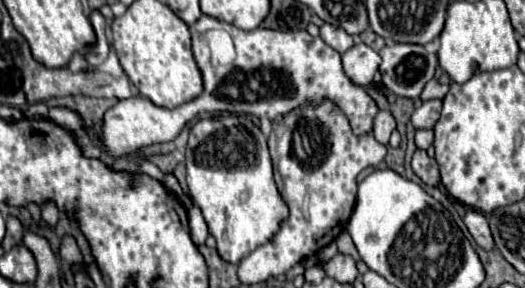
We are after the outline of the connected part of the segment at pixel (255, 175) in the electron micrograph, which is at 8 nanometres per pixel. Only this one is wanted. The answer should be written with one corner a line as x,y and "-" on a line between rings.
213,116
199,120
187,144
187,184
201,208
223,260
239,262
275,236
287,218
287,206
275,186
273,166
263,132
245,116

